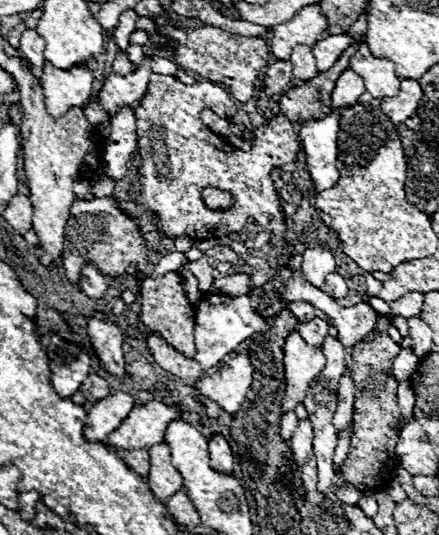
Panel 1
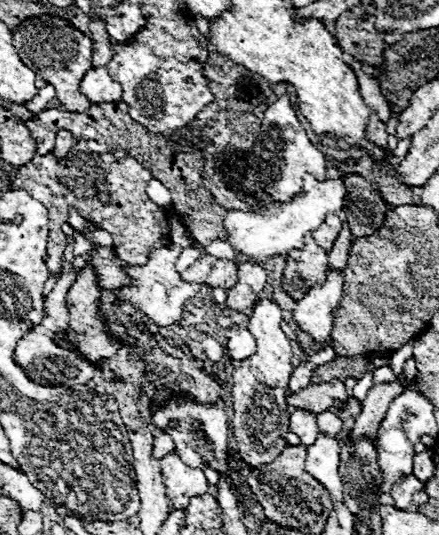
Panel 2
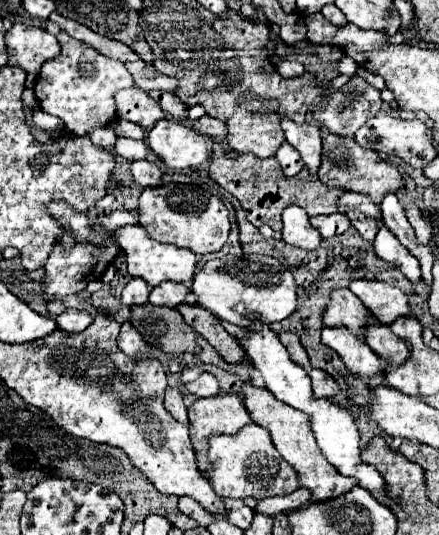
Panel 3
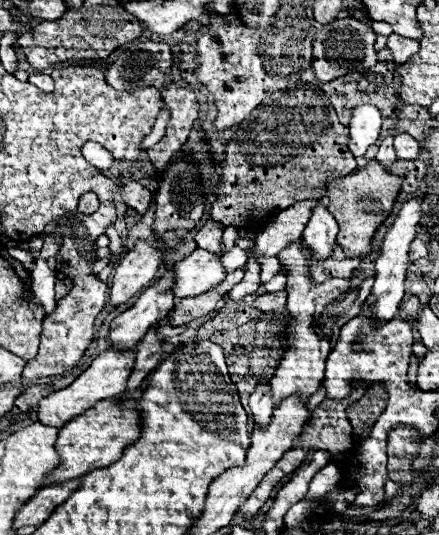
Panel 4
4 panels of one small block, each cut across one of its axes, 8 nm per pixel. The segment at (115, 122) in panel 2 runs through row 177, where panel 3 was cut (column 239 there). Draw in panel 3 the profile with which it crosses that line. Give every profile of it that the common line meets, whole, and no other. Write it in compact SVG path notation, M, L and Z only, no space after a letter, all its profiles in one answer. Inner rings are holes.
M152 90L148 92L152 98L156 98L156 102L162 106L164 112L168 112L172 118L176 118L178 122L192 126L196 132L208 136L212 140L212 164L210 164L210 178L222 186L226 192L230 192L246 210L248 220L254 226L262 226L268 224L274 230L282 230L282 210L290 204L298 204L302 206L310 216L318 216L318 214L332 214L338 212L338 198L340 194L344 194L344 190L340 188L330 188L324 186L320 182L318 176L308 174L304 168L288 178L284 176L282 168L278 166L278 162L274 158L256 158L254 154L238 154L238 158L230 158L228 154L232 152L232 148L228 146L228 138L226 138L226 126L224 122L204 114L198 120L190 120L188 118L188 106L184 106L184 102L170 92L162 92L162 90Z

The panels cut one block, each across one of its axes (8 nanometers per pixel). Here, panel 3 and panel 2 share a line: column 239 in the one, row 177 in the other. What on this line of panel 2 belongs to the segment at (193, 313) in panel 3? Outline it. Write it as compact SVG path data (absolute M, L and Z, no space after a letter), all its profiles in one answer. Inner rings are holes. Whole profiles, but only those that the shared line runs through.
M346 174L346 200L344 200L344 218L350 224L354 236L370 236L376 228L382 226L386 214L386 202L374 184L358 174Z

